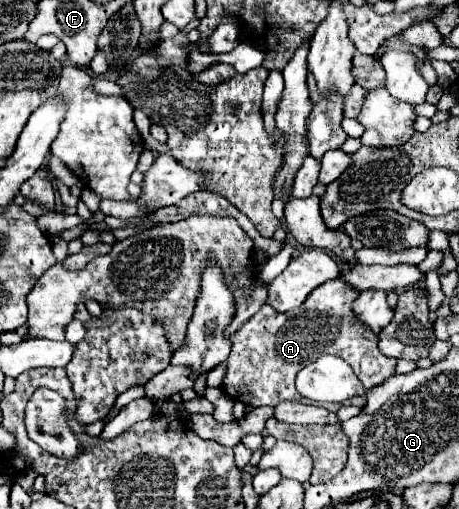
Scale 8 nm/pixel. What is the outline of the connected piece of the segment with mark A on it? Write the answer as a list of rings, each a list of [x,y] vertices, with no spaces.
[[[342,278],[320,284],[310,296],[302,302],[300,308],[290,312],[274,312],[268,304],[264,304],[234,336],[232,336],[232,352],[228,356],[228,370],[222,380],[222,388],[234,400],[244,402],[246,406],[276,406],[280,402],[302,402],[294,386],[294,378],[298,370],[310,364],[314,358],[322,354],[336,354],[344,358],[362,384],[372,388],[388,380],[394,370],[394,358],[386,358],[378,350],[378,334],[364,328],[354,316],[352,302],[358,298],[358,290],[346,286]]]

